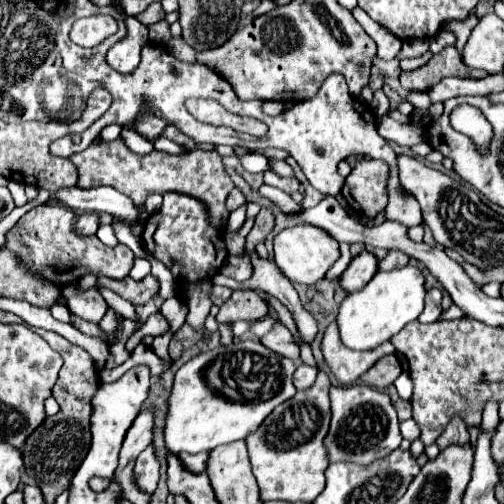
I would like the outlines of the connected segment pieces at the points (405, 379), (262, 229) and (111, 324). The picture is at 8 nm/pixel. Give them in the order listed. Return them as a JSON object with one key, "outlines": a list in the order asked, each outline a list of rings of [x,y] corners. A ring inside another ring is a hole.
{"outlines":[[[[406,370],[396,378],[394,386],[396,386],[402,400],[410,400],[410,396],[412,396],[412,380],[410,380],[410,374]]],[[[262,208],[254,220],[250,234],[246,236],[246,248],[256,248],[256,244],[262,242],[266,234],[272,230],[272,226],[274,226],[274,216],[266,208]]],[[[109,307],[99,324],[101,329],[108,335],[114,332],[116,330],[116,312]]]]}

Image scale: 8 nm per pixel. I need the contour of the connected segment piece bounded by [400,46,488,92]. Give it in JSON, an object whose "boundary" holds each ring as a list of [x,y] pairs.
{"boundary":[[[446,46],[442,52],[434,54],[432,60],[428,64],[424,64],[418,70],[412,72],[402,72],[400,74],[400,84],[406,90],[420,90],[426,92],[430,90],[434,84],[438,84],[442,78],[446,76],[456,76],[456,78],[484,78],[488,76],[484,70],[474,70],[468,68],[462,58],[460,52],[454,46]]]}

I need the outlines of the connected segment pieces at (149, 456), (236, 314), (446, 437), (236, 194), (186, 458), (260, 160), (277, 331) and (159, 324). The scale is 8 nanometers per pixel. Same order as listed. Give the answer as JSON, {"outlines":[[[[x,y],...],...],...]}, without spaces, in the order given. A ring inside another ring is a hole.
{"outlines":[[[[150,444],[136,460],[134,464],[134,482],[138,486],[140,492],[144,494],[152,494],[156,490],[158,484],[158,460],[154,456],[154,446]]],[[[234,290],[232,296],[220,306],[216,320],[236,322],[236,320],[258,320],[268,314],[268,304],[254,290]]],[[[454,418],[454,420],[446,426],[446,430],[442,432],[442,436],[436,440],[436,444],[438,444],[440,450],[444,450],[444,448],[448,448],[448,446],[452,446],[452,444],[466,446],[468,442],[470,442],[468,428],[466,428],[466,424],[464,424],[460,418]]],[[[234,187],[226,200],[227,209],[232,212],[245,203],[246,199],[244,194],[237,187]]],[[[200,452],[196,456],[192,454],[180,454],[180,460],[182,464],[190,470],[190,472],[204,472],[204,466],[206,466],[206,458],[208,458],[208,452]]],[[[247,154],[241,159],[241,164],[251,173],[264,172],[269,169],[269,160],[259,154]]],[[[276,322],[276,326],[262,338],[262,344],[280,356],[290,358],[293,361],[300,359],[300,347],[282,322]]],[[[156,312],[156,314],[152,314],[148,320],[146,320],[146,324],[142,326],[144,328],[144,334],[148,336],[160,336],[160,334],[164,334],[164,332],[168,332],[168,328],[170,328],[170,324],[168,324],[168,320],[160,314],[160,312]]]]}

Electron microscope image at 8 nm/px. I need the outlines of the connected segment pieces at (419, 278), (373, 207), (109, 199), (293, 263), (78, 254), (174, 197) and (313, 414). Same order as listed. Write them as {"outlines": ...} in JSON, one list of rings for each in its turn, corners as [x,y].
{"outlines":[[[[404,266],[390,272],[376,272],[376,276],[362,290],[348,294],[340,304],[336,322],[344,346],[352,350],[372,350],[392,340],[396,332],[400,332],[408,322],[420,316],[424,308],[424,292],[424,276],[414,266]]],[[[358,160],[346,176],[342,196],[362,216],[376,216],[386,206],[388,166],[380,160]]],[[[100,186],[90,190],[80,190],[80,188],[60,190],[56,192],[56,198],[68,208],[74,208],[80,212],[106,212],[124,222],[136,222],[140,214],[140,208],[136,208],[136,204],[128,200],[128,196],[124,196],[122,192],[110,186]]],[[[296,224],[292,228],[282,230],[274,238],[274,260],[282,270],[282,274],[292,282],[300,282],[300,284],[318,282],[320,278],[324,278],[328,268],[338,260],[338,256],[340,256],[338,242],[332,236],[328,236],[328,232],[324,232],[322,228],[310,224]]],[[[36,206],[8,230],[2,248],[10,250],[30,274],[36,274],[52,284],[60,284],[60,288],[78,282],[86,274],[106,276],[112,280],[126,278],[134,262],[134,252],[124,244],[110,248],[96,236],[74,234],[74,218],[76,214],[64,206]]],[[[168,192],[168,194],[164,194],[160,212],[156,216],[152,214],[144,224],[142,242],[144,242],[146,250],[158,262],[162,262],[176,280],[180,276],[182,278],[186,276],[186,282],[212,278],[228,256],[226,246],[220,240],[220,230],[206,224],[206,218],[208,218],[206,208],[198,200],[178,194],[178,192]]],[[[319,369],[316,382],[310,388],[298,390],[292,400],[276,406],[272,416],[268,416],[268,420],[264,420],[264,424],[260,424],[252,436],[248,436],[246,446],[250,464],[264,502],[312,502],[324,490],[324,470],[328,468],[328,458],[322,440],[330,424],[328,388],[330,378],[324,370]]]]}

